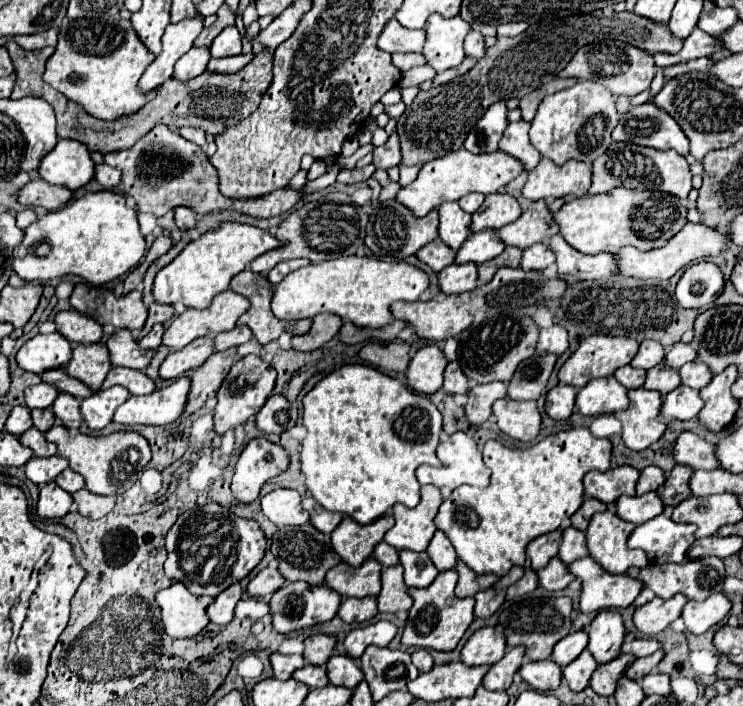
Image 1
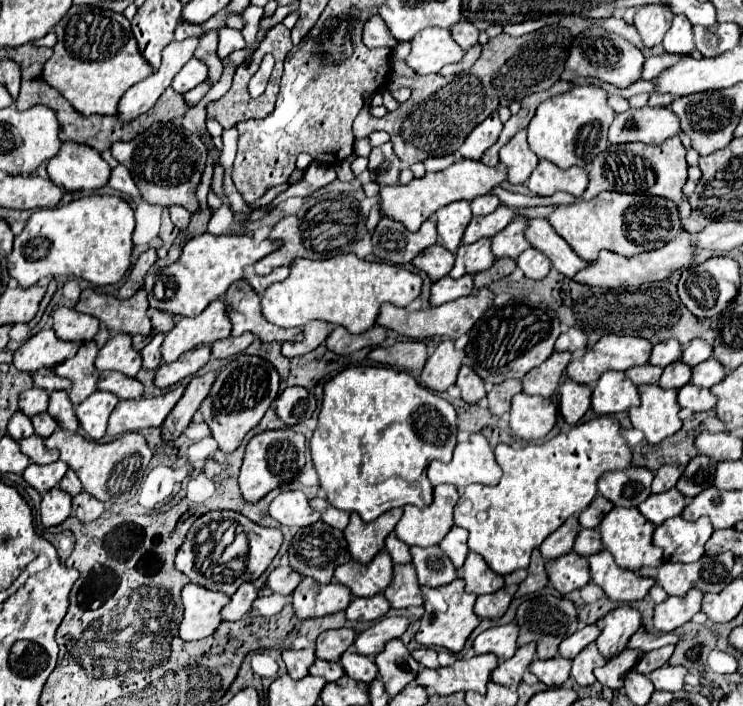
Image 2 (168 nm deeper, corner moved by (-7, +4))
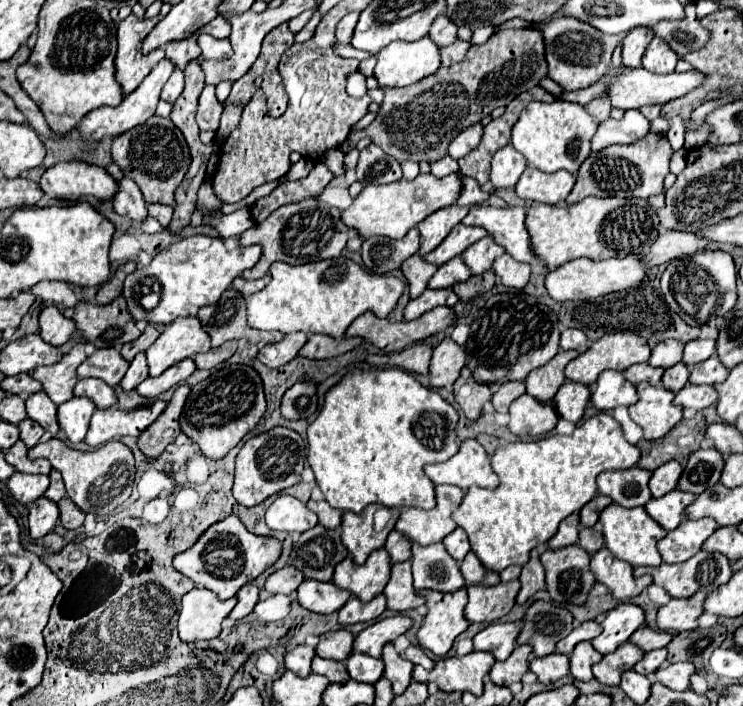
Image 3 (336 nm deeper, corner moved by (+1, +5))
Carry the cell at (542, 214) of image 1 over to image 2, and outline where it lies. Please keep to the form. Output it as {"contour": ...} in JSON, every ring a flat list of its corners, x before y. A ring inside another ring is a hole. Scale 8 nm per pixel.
{"contour":[[515,217,501,233,491,237,493,257,495,259,503,259,503,257,515,259,519,253,529,249,531,245,523,235,525,227,527,227,527,219,525,217]]}

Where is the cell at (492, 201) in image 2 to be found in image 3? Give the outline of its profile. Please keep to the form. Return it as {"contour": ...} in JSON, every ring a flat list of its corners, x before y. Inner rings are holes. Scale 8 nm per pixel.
{"contour":[[473,206,469,214,463,218,463,224,469,226,483,226,497,244,505,246,507,254,515,256,519,262,537,264,543,262,539,256,535,256,529,234,525,226,525,208,493,208,493,206]]}

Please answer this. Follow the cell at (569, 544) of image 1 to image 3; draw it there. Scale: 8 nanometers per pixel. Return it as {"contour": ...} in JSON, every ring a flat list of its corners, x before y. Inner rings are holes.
{"contour":[[581,528,579,530,579,546,589,552,595,554,599,548,603,548,603,534,599,528]]}

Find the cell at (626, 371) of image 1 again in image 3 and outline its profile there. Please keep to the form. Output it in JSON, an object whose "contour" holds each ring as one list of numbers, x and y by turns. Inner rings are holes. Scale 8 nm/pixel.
{"contour":[[633,364,627,370,623,370,623,376,631,382,631,384,639,384,639,382,649,382,653,386,661,384,661,374,663,368,653,368,649,364]]}

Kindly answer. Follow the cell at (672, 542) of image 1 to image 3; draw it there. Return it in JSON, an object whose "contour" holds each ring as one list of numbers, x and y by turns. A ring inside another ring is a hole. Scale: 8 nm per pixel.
{"contour":[[711,518,683,520,679,528,667,532,667,536,657,544,663,562,677,564,689,560,701,550,701,544,715,532,715,528,717,524]]}

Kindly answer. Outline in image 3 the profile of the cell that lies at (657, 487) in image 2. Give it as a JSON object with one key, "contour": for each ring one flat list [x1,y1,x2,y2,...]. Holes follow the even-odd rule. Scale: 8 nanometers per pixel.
{"contour":[[667,462,667,464,659,466,659,468,653,472,651,480,649,480,651,494,653,494,655,498,659,498,659,496,671,492,671,490,677,486,677,480,679,480,679,476,681,476,681,470,683,470,683,468,681,468,677,462]]}

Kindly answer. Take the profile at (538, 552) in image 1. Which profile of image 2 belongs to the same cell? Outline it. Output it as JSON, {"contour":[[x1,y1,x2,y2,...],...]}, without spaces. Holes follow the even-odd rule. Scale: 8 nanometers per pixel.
{"contour":[[569,517,555,533,551,533,551,537,547,537,539,551,543,555,543,559,555,559,555,557,561,557,565,553,569,553,573,549,573,543,575,543,575,537,579,535,581,531,581,525,577,521,577,517]]}

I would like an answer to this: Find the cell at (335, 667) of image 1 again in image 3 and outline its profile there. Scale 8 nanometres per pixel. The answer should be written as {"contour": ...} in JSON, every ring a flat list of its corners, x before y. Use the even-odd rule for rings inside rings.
{"contour":[[353,652,345,660,347,672,353,680,365,682,365,684,375,684,383,676,383,662,379,658,363,656,361,652]]}

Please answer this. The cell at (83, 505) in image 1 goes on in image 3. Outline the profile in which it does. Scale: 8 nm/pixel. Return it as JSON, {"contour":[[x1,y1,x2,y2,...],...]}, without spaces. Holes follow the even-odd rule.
{"contour":[[63,498,59,504,59,512,61,512,61,524,65,528,79,528,85,520,85,512,79,512,79,508,75,508,75,502,69,498]]}

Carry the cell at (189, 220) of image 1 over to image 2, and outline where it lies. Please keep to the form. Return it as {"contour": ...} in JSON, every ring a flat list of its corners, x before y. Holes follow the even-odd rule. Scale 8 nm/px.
{"contour":[[173,205,169,207,169,215,171,215,171,221,183,231,187,225,189,225,189,219,191,219,191,213,179,205]]}

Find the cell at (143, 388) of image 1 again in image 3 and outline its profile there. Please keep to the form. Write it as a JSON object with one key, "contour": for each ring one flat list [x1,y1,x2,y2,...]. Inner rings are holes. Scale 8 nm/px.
{"contour":[[83,378,79,380,79,384,75,386,75,396,87,396,91,398,97,408,111,408,117,404,117,394,113,386,103,384,103,380,95,380,95,378]]}

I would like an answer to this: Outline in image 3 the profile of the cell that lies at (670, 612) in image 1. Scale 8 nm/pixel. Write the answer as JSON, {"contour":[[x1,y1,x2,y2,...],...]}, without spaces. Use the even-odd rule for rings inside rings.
{"contour":[[695,592,695,596,689,596,689,598,671,598,657,612,657,628,677,630,677,632,697,628,695,620,703,612,701,608,703,600,705,600,703,592]]}

